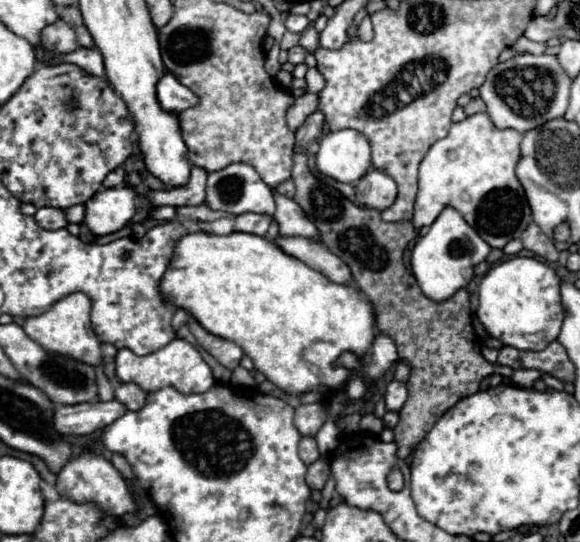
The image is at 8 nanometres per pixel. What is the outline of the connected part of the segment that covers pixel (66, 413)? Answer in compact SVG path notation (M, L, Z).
M95 401L79 405L55 405L53 427L63 435L87 435L105 429L123 417L127 409L119 401Z

